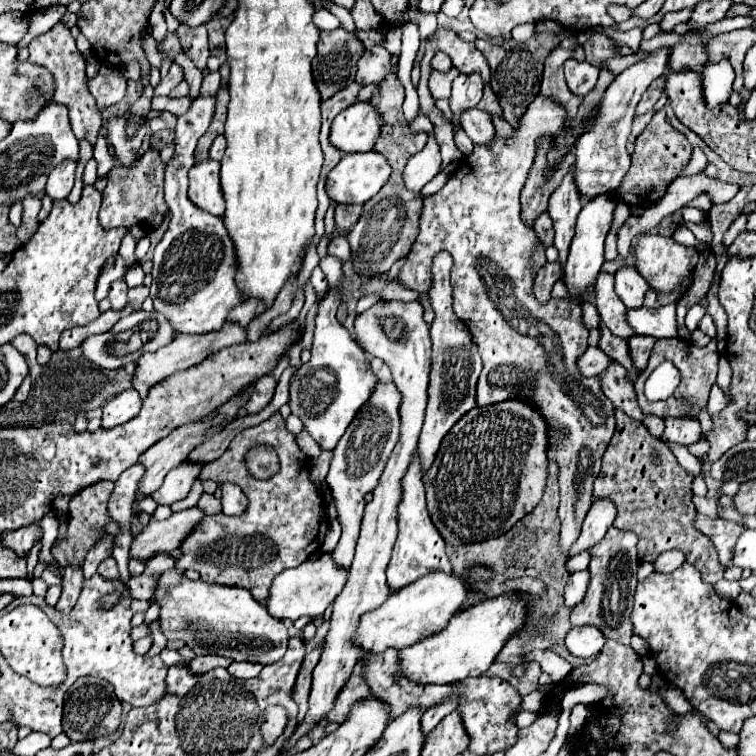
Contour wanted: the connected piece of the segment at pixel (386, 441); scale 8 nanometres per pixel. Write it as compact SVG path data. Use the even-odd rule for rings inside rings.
M377 381L375 391L367 399L367 403L357 411L345 435L333 449L331 467L327 473L327 487L331 491L331 497L337 509L337 519L341 523L341 539L333 549L331 557L335 559L335 563L339 563L339 567L347 567L347 571L351 569L353 549L355 549L355 543L359 537L359 525L363 519L363 509L365 509L363 497L369 491L373 491L375 483L383 473L385 461L391 455L395 441L399 439L399 401L401 401L401 395L393 383Z

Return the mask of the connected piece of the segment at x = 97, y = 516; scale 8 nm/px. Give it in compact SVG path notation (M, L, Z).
M101 481L101 483L95 483L87 489L83 489L81 493L75 495L75 499L69 501L69 516L68 516L68 533L66 539L61 544L54 544L51 548L51 553L61 567L67 567L71 563L77 563L77 565L83 565L83 559L85 559L85 553L93 547L93 543L101 537L101 529L105 525L111 523L111 517L107 513L107 499L113 491L113 483L111 481Z

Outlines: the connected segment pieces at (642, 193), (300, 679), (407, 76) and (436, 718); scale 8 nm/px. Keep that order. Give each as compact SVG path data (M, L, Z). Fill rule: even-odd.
M663 109L657 111L651 123L647 125L647 129L635 141L635 151L631 155L631 169L623 177L623 183L619 189L619 195L623 197L623 201L633 207L647 207L657 203L665 195L665 189L669 187L669 183L689 163L691 151L693 147L689 145L689 141L667 123L665 111Z
M321 647L315 649L315 651L311 651L311 653L307 653L305 661L301 665L301 671L297 675L297 681L295 681L295 689L293 689L295 697L293 699L299 705L299 715L297 715L299 723L301 723L301 719L307 713L307 699L309 699L309 691L311 691L311 673L313 673L319 657L321 657Z
M411 21L411 23L407 23L407 25L403 25L401 30L402 45L397 76L403 85L403 83L411 81L411 71L417 52L419 51L419 45L421 45L421 39L419 39L417 23L413 23L413 21Z
M449 699L447 703L439 703L439 705L431 707L431 709L427 709L427 711L423 713L423 719L421 719L423 733L427 735L427 733L429 733L445 715L449 715L453 709L455 709L455 701L453 701L453 699Z

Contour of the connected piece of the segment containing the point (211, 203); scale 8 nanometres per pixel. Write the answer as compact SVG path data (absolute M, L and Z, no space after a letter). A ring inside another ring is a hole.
M207 159L197 163L189 171L189 191L187 197L203 211L221 217L225 211L225 199L219 185L219 163Z

